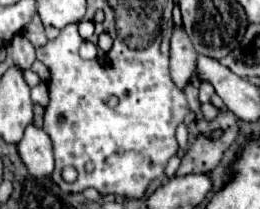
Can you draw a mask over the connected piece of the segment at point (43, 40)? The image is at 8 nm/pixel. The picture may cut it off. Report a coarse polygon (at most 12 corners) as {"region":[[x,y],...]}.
{"region":[[35,16],[23,30],[23,36],[41,48],[47,36],[39,16]]}

